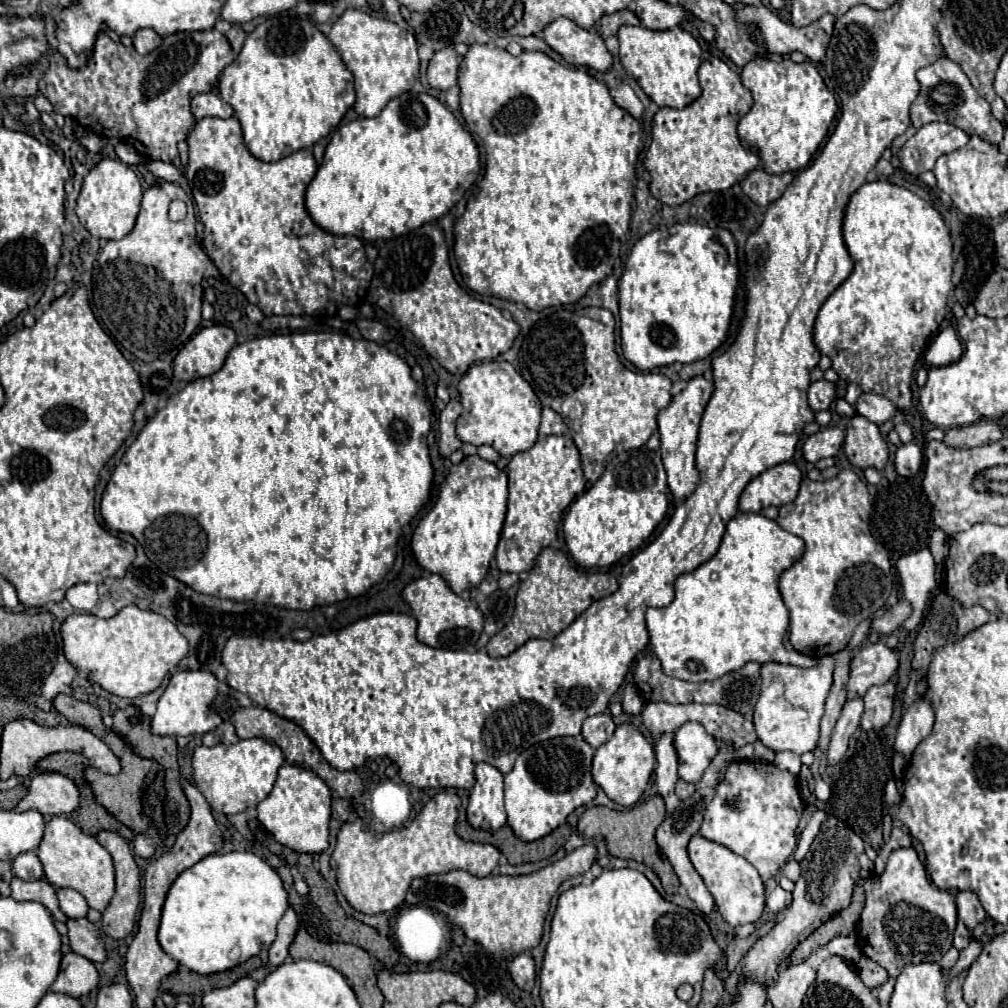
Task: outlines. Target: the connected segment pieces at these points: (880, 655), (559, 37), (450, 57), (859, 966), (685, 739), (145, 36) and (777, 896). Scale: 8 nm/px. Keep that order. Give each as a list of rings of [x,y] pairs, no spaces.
[[[883,640],[861,646],[851,660],[847,698],[863,696],[871,686],[889,682],[891,676],[895,676],[897,666],[899,666],[897,650],[889,648]]]
[[[557,18],[543,30],[543,40],[559,52],[573,66],[587,66],[595,70],[611,68],[611,54],[597,32],[579,28],[569,18]]]
[[[453,44],[453,46],[447,46],[445,50],[435,52],[427,68],[427,80],[431,88],[449,90],[451,86],[457,84],[457,70],[467,48],[469,48],[467,44]]]
[[[865,954],[855,962],[855,970],[859,970],[859,976],[861,976],[863,984],[871,990],[881,986],[889,978],[887,972],[881,966],[877,966],[873,960],[869,960]]]
[[[687,722],[675,732],[675,750],[679,756],[679,778],[695,784],[717,754],[717,742],[699,722]]]
[[[141,28],[133,36],[133,46],[139,54],[147,54],[147,52],[155,50],[159,44],[161,44],[161,36],[151,28]]]
[[[777,886],[767,898],[767,914],[777,914],[781,908],[789,904],[791,904],[791,894],[785,892],[781,886]]]

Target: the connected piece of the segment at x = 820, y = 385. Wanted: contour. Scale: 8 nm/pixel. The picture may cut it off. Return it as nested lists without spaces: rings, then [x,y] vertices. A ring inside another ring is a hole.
[[[817,380],[809,386],[809,406],[819,412],[827,410],[835,398],[835,384],[827,380]]]

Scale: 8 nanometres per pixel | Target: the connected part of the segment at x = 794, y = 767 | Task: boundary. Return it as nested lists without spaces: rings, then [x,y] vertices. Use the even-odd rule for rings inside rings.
[[[777,752],[775,754],[775,762],[773,762],[777,768],[781,770],[787,770],[791,774],[799,774],[799,768],[801,768],[801,758],[793,752]]]

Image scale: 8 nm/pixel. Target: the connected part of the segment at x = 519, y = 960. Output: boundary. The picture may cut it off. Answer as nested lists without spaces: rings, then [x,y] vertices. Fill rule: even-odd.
[[[519,954],[513,958],[511,966],[509,966],[511,978],[513,982],[521,988],[521,990],[531,990],[535,984],[535,960],[531,958],[531,954]]]

